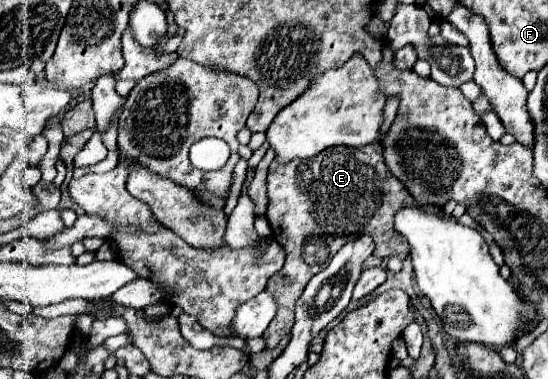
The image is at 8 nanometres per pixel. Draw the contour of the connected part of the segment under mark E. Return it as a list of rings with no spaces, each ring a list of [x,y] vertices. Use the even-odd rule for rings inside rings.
[[[371,142],[361,148],[335,146],[319,152],[309,160],[293,160],[285,166],[273,162],[267,176],[267,220],[273,230],[273,238],[283,246],[287,260],[275,274],[267,292],[275,296],[277,316],[271,320],[263,334],[267,348],[275,348],[283,336],[293,328],[293,306],[301,296],[307,282],[327,266],[337,250],[349,240],[369,234],[375,242],[373,256],[387,258],[395,254],[409,254],[407,242],[395,232],[395,212],[405,206],[419,206],[411,194],[399,184],[383,162],[383,148],[379,142]],[[309,224],[321,224],[317,230],[309,230]]]

